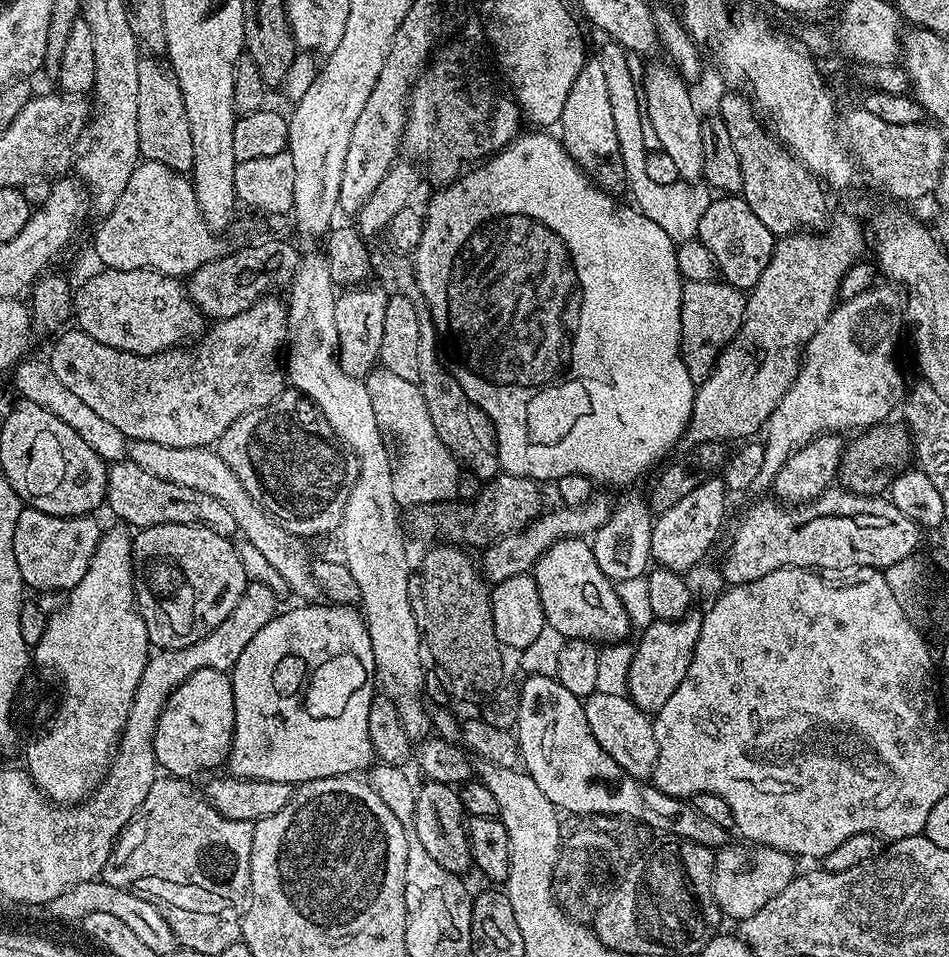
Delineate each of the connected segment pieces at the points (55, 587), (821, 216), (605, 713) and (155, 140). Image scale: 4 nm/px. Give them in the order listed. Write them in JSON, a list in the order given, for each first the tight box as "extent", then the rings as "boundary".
[{"extent":[14,507,102,593],"boundary":[[[21,507],[18,514],[18,526],[14,526],[14,558],[18,558],[18,570],[22,574],[25,585],[29,589],[37,588],[40,592],[67,593],[82,580],[82,574],[90,566],[90,558],[94,558],[94,550],[102,535],[102,527],[95,515],[87,516],[55,516],[46,514],[37,508]]]},{"extent":[718,90,830,238],"boundary":[[[736,90],[728,91],[730,92],[720,100],[718,115],[722,122],[726,122],[734,154],[738,154],[744,183],[742,195],[750,210],[754,210],[754,215],[765,224],[766,230],[770,230],[777,238],[790,236],[801,230],[823,229],[830,215],[828,216],[827,191],[820,178],[813,175],[812,171],[765,127],[747,95]]]},{"extent":[583,691,658,778],"boundary":[[[595,691],[583,701],[586,722],[590,722],[590,730],[594,738],[598,738],[598,746],[622,766],[631,776],[637,778],[651,777],[658,758],[658,742],[653,717],[643,712],[637,704],[627,696],[618,694],[602,694]]]},{"extent":[138,58,194,174],"boundary":[[[144,58],[138,66],[138,146],[140,154],[144,160],[162,162],[162,166],[166,166],[171,172],[188,174],[191,173],[194,162],[194,138],[190,138],[190,122],[186,118],[182,90],[171,71],[166,70],[165,65],[163,63],[160,65],[156,60],[159,59]]]}]

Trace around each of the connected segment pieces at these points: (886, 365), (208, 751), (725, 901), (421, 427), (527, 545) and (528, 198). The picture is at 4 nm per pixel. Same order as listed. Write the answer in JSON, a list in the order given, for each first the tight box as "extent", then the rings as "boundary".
[{"extent":[750,286,906,497],"boundary":[[[875,286],[865,293],[849,300],[837,303],[832,312],[822,322],[818,334],[810,338],[810,342],[802,350],[800,372],[794,378],[790,390],[782,394],[782,402],[770,414],[766,431],[762,436],[764,461],[758,478],[754,478],[750,489],[751,495],[763,497],[776,481],[778,470],[802,446],[806,446],[815,436],[825,434],[844,434],[847,428],[867,430],[875,425],[883,424],[889,419],[892,411],[897,411],[906,392],[904,376],[896,365],[896,347],[900,344],[900,327],[906,324],[906,304],[900,301],[900,292],[896,288]]]},{"extent":[154,670,234,778],"boundary":[[[198,670],[182,682],[170,694],[162,714],[158,718],[158,726],[154,734],[154,754],[156,763],[167,775],[177,778],[192,778],[195,772],[208,772],[227,761],[232,749],[234,734],[234,690],[232,678],[227,672],[218,670]]]},{"extent":[712,842,798,922],"boundary":[[[744,842],[739,843],[729,843],[716,852],[712,879],[712,893],[716,899],[716,907],[733,922],[758,914],[758,910],[762,910],[762,906],[770,902],[770,898],[778,898],[778,894],[782,894],[782,890],[786,890],[786,886],[790,886],[790,882],[798,875],[797,861],[791,852],[768,848],[765,844],[749,846]]]},{"extent":[366,366,461,506],"boundary":[[[379,366],[368,373],[366,383],[381,429],[389,437],[396,436],[396,444],[400,447],[400,457],[395,457],[392,474],[397,505],[415,506],[451,501],[460,484],[461,469],[457,457],[444,445],[442,438],[436,436],[434,422],[430,422],[430,410],[426,410],[419,383],[398,378],[398,374],[390,374],[390,370]]]},{"extent":[478,502,610,586],"boundary":[[[593,502],[584,504],[581,508],[556,506],[553,512],[547,512],[537,516],[523,530],[517,530],[511,532],[509,536],[503,536],[502,539],[489,544],[479,553],[478,568],[489,585],[494,586],[498,582],[506,582],[506,578],[531,573],[536,559],[550,546],[554,546],[554,542],[565,540],[571,536],[584,538],[589,534],[594,534],[603,524],[608,523],[610,508],[599,504],[599,502]]]},{"extent":[414,130,697,484],"boundary":[[[532,130],[529,136],[527,134],[517,136],[501,152],[487,157],[479,166],[465,171],[463,175],[453,180],[451,184],[439,189],[440,193],[428,204],[428,212],[426,208],[424,229],[414,253],[414,259],[416,259],[414,275],[417,286],[420,287],[421,294],[424,296],[425,302],[429,306],[430,314],[433,316],[437,334],[442,338],[442,352],[446,357],[448,367],[452,369],[452,374],[462,386],[464,393],[490,418],[492,431],[496,433],[498,464],[507,475],[525,476],[537,482],[545,482],[544,480],[555,482],[566,474],[582,474],[583,476],[590,477],[594,482],[600,483],[601,480],[604,484],[632,484],[639,476],[644,476],[651,470],[652,463],[655,460],[662,459],[676,443],[678,445],[681,443],[684,433],[688,430],[688,419],[692,416],[692,407],[696,397],[697,385],[693,384],[690,374],[684,365],[684,360],[680,357],[680,307],[682,306],[684,284],[678,270],[676,244],[662,230],[662,227],[652,222],[650,218],[644,216],[635,207],[629,206],[627,208],[624,204],[616,204],[617,197],[605,192],[602,188],[596,187],[588,179],[586,173],[574,162],[574,158],[570,158],[570,154],[564,149],[559,139],[555,135],[547,136],[544,132],[547,131]]]}]

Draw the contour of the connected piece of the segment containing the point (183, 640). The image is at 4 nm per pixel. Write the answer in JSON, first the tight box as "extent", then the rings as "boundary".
{"extent":[132,524,248,649],"boundary":[[[200,524],[141,528],[132,542],[132,585],[136,608],[146,622],[153,649],[185,648],[210,634],[238,606],[248,580],[237,545]]]}

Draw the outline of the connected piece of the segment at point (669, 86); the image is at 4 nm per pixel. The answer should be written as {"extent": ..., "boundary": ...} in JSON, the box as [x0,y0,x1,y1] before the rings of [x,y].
{"extent":[642,66,704,182],"boundary":[[[648,66],[642,73],[642,108],[650,126],[654,126],[654,134],[658,134],[659,151],[670,154],[670,158],[678,166],[681,181],[696,182],[704,174],[700,133],[702,112],[696,109],[696,104],[692,101],[692,92],[687,87],[691,88],[684,77],[670,66]]]}

